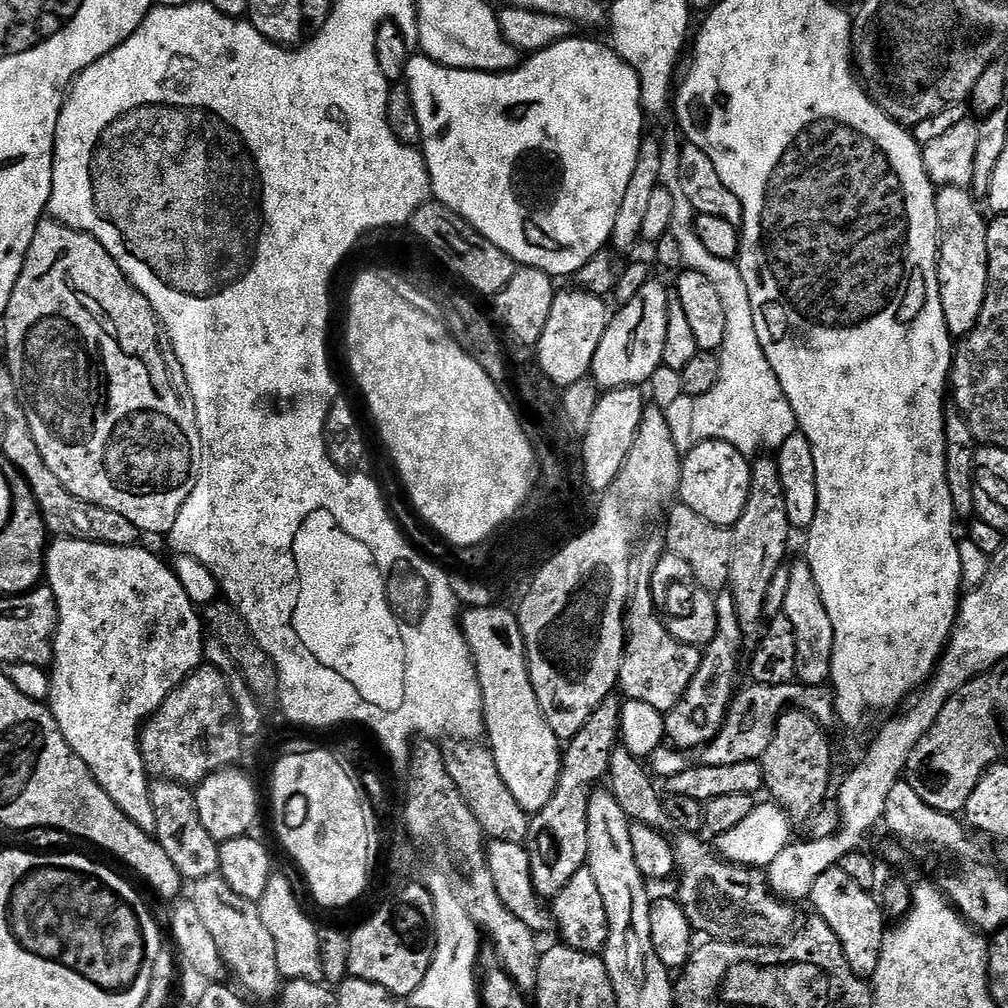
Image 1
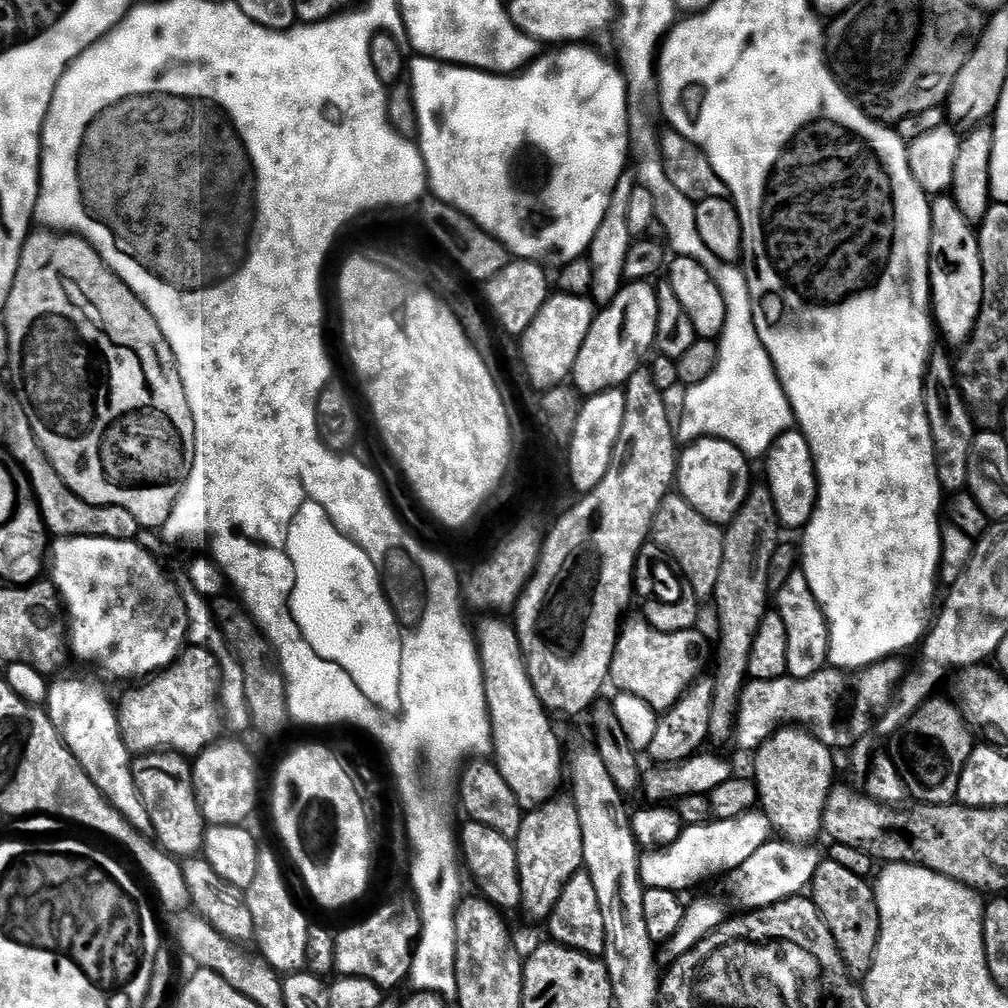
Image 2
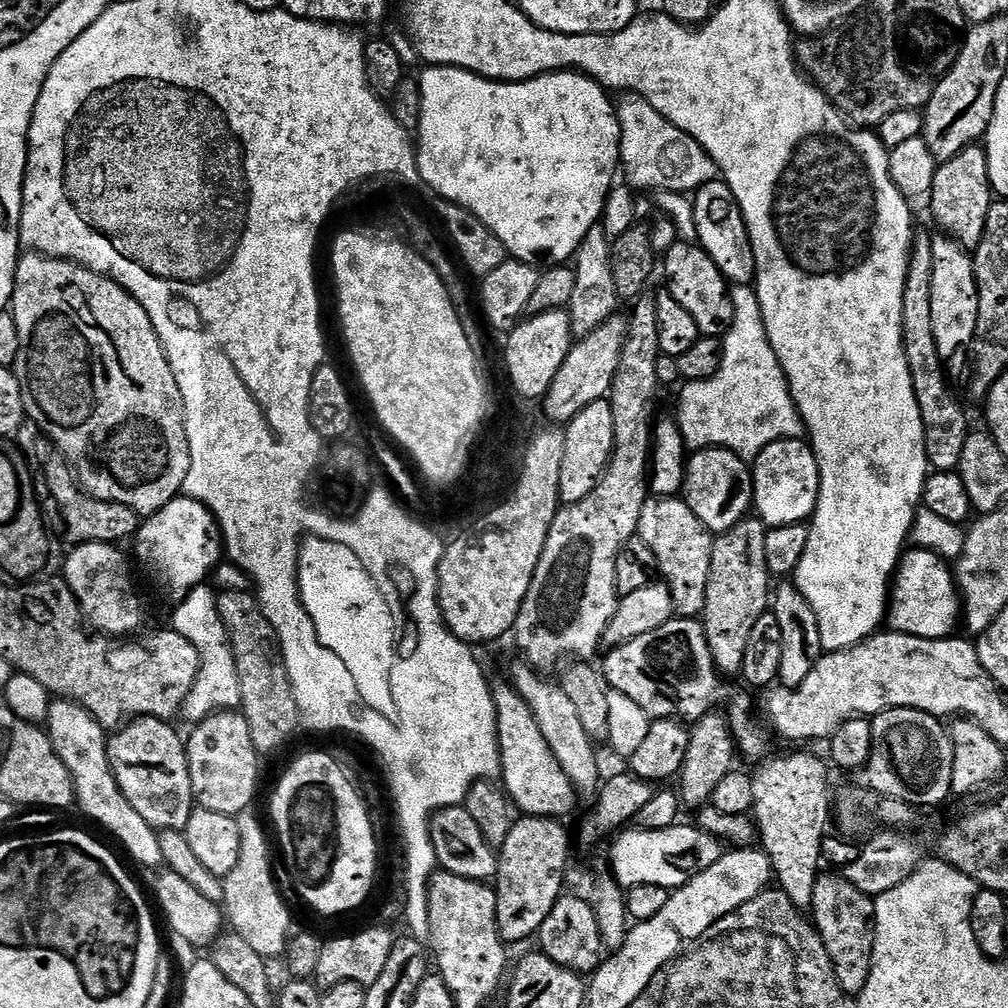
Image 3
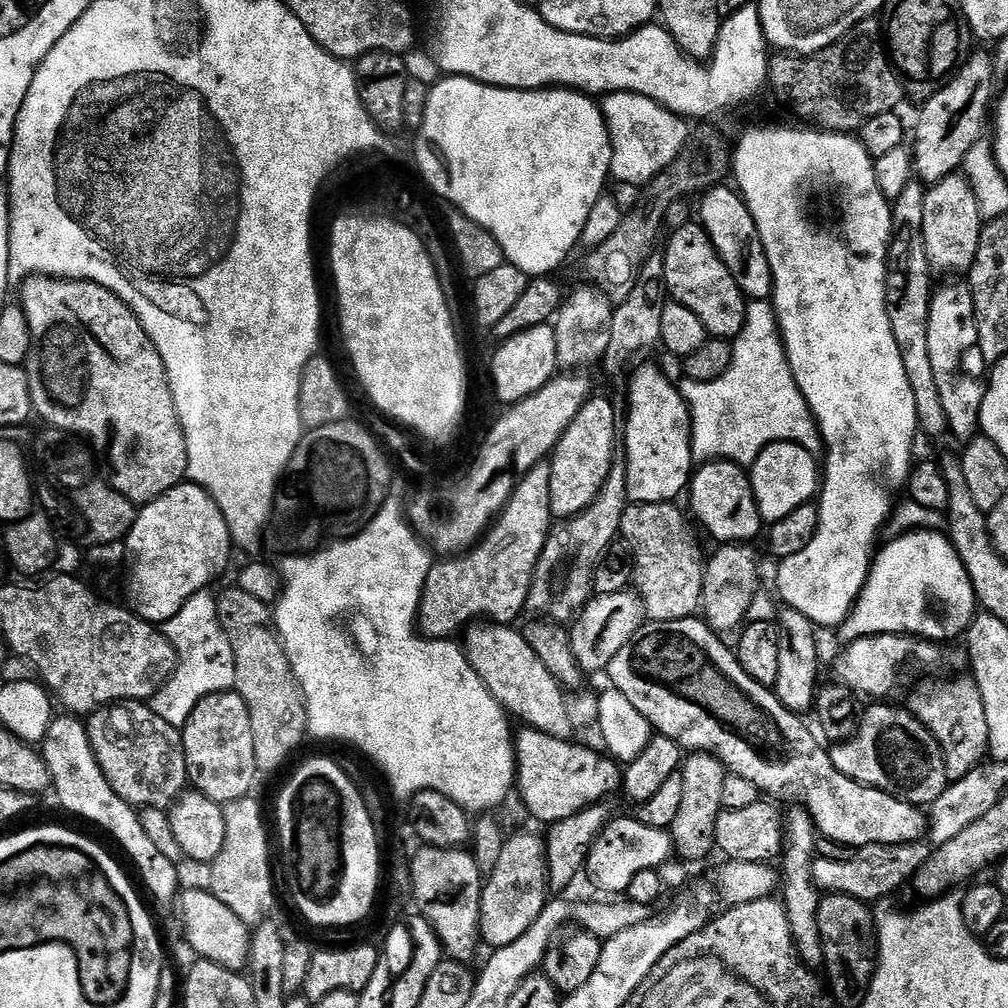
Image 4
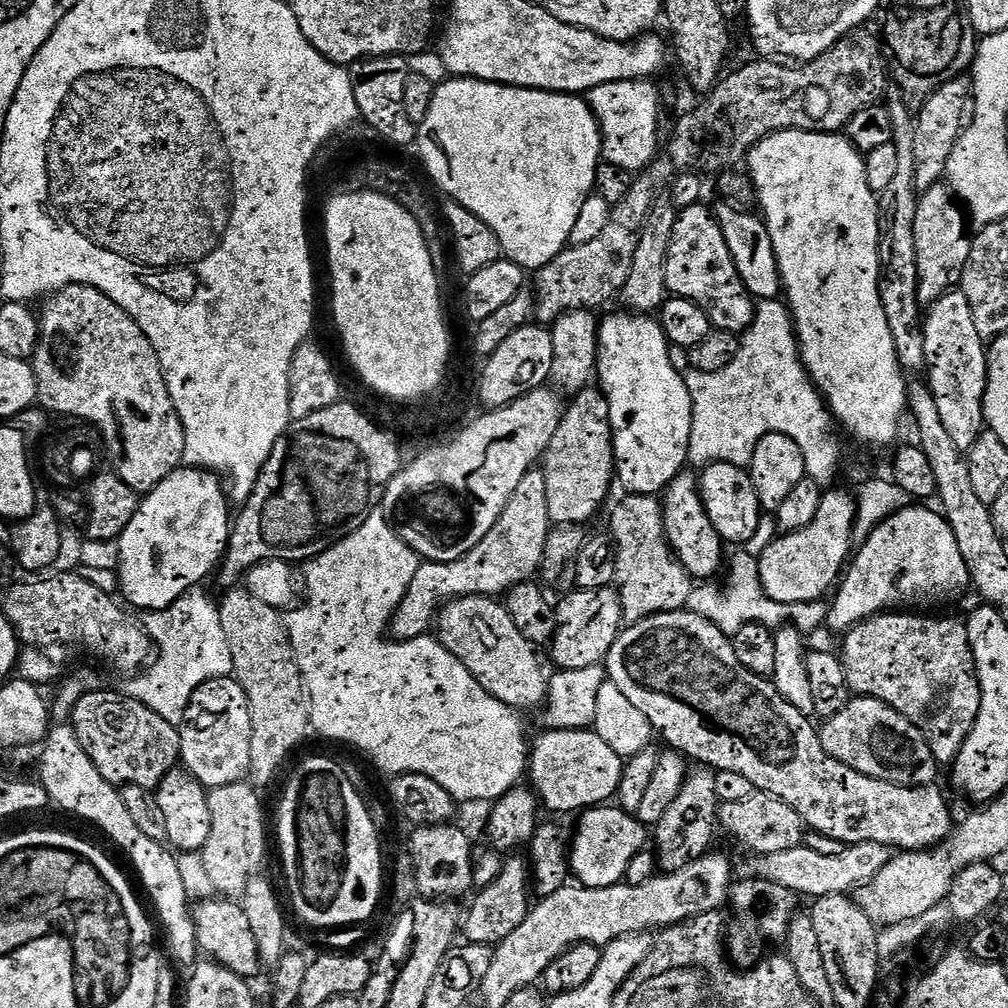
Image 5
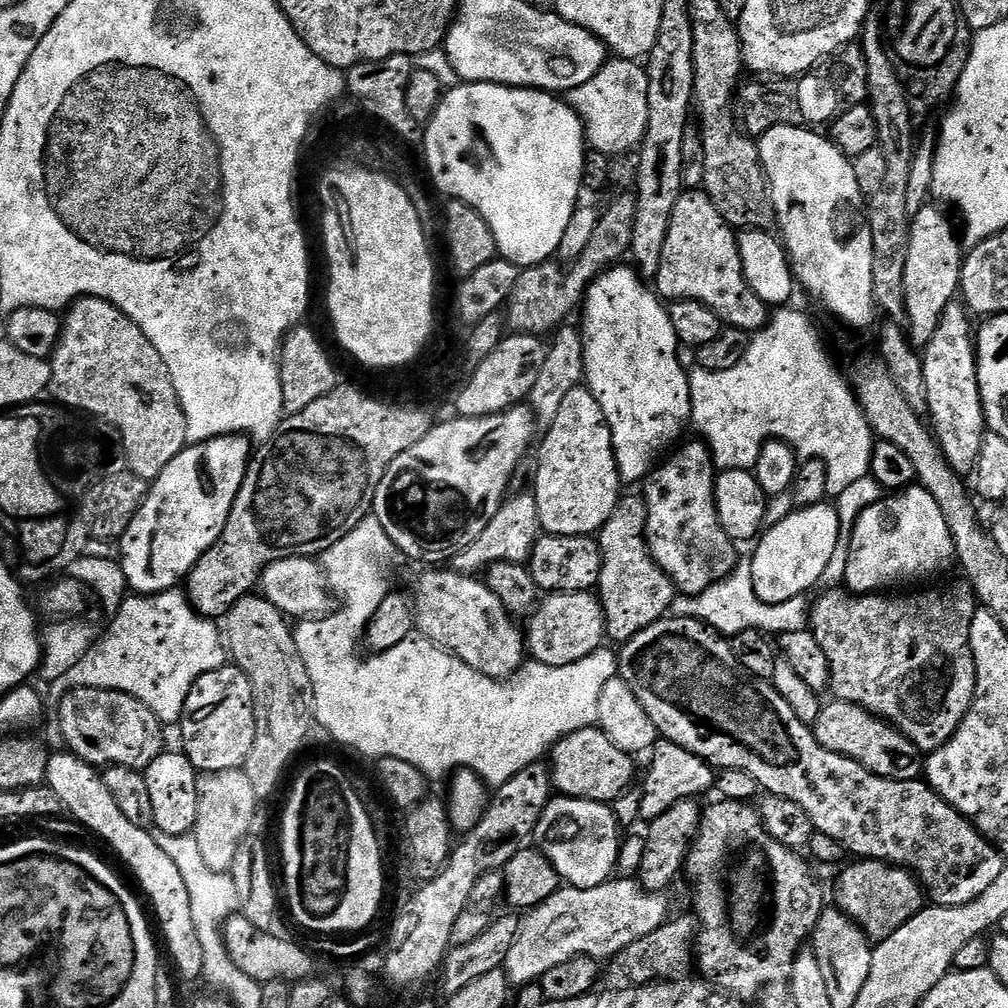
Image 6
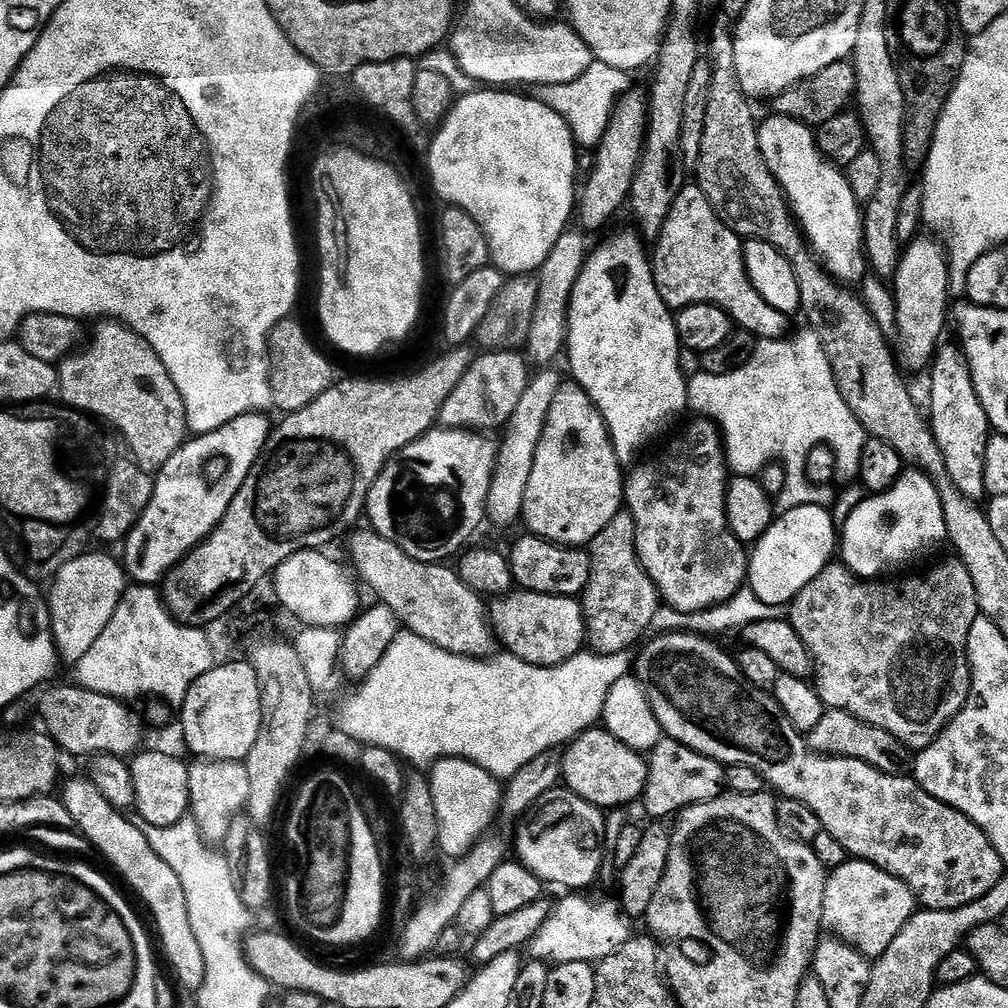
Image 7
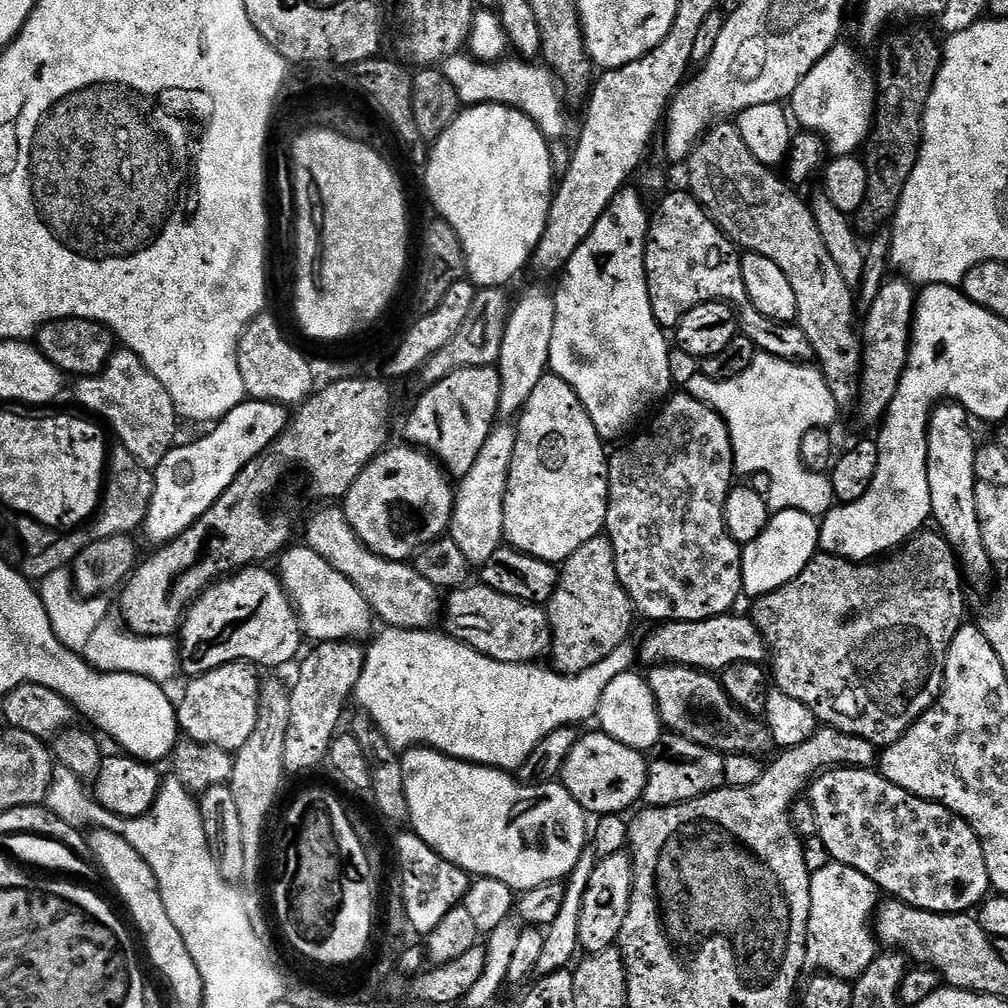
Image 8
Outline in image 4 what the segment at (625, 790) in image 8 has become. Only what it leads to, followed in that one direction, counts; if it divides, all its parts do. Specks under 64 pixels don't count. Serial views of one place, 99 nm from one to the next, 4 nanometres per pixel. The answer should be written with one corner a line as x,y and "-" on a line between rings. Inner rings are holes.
536,728
521,729
514,736
516,784
529,814
541,820
544,826
578,814
586,806
599,803
607,792
621,787
622,768
611,755
572,744
571,739
559,740

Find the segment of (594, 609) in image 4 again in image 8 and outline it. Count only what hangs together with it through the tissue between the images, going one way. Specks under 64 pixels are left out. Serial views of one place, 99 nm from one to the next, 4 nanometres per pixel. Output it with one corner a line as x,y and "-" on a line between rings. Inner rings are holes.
483,582
451,589
446,596
446,620
447,616
447,631
455,639
498,662
530,664
539,656
547,657
552,647
552,621
539,603
508,597

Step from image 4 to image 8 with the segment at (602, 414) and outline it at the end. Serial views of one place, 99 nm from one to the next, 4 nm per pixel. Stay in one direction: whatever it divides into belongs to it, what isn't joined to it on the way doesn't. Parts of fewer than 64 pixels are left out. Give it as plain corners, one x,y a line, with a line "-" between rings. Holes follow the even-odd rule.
545,374
540,379
538,386
534,386
534,394
530,394
523,412
519,413
519,420
520,424
518,423
515,427
516,449
512,455
512,470
508,479
508,493
504,503
504,539
512,548
556,566
570,559
574,554
574,550
586,546
586,542
590,542
605,531
608,523
608,462
610,456
607,451
604,453
604,448
606,448
605,441
600,439
598,430
594,426
586,406
582,406
582,402
575,390
566,381
557,376

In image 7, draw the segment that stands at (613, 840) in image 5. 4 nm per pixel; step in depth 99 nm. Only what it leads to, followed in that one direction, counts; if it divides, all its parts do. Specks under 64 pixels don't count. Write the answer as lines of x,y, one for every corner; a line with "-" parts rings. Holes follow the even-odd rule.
567,787
553,788
541,798
516,832
519,863
529,868
545,885
561,884
568,888
564,890
588,890
584,888
595,882
604,860
606,864
604,816
601,809
568,791

